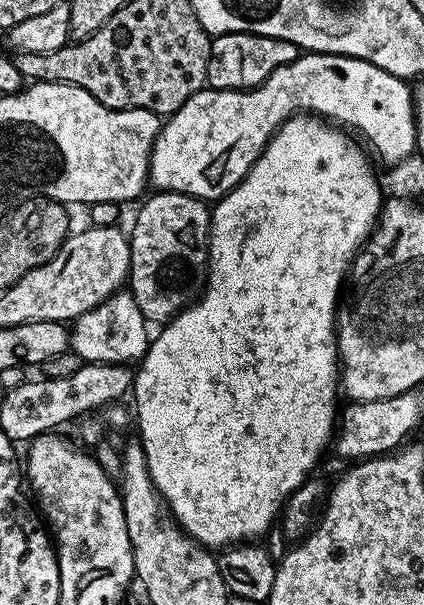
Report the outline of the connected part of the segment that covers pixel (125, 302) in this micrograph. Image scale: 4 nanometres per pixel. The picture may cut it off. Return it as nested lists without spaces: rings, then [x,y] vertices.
[[[121,289],[74,320],[70,327],[70,347],[84,363],[132,365],[148,352],[148,330],[149,324],[138,309],[131,290]]]

